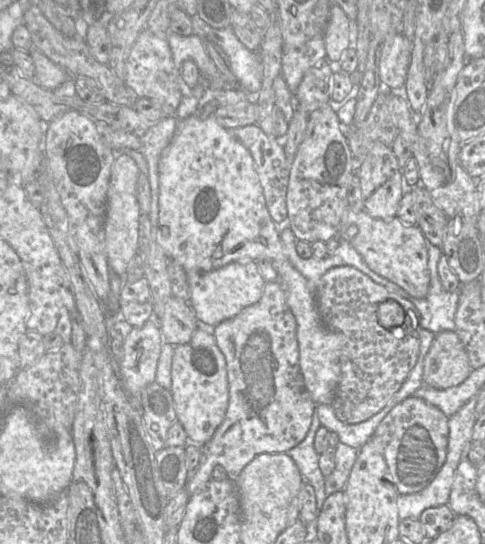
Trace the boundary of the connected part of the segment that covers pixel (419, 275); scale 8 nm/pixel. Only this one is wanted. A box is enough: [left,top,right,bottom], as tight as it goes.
[338,209,430,298]

